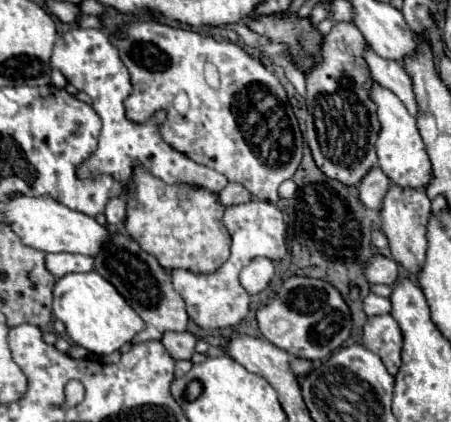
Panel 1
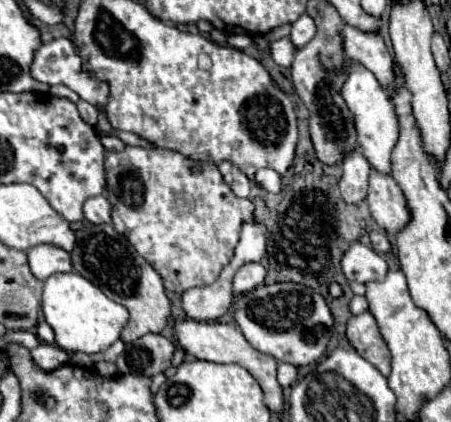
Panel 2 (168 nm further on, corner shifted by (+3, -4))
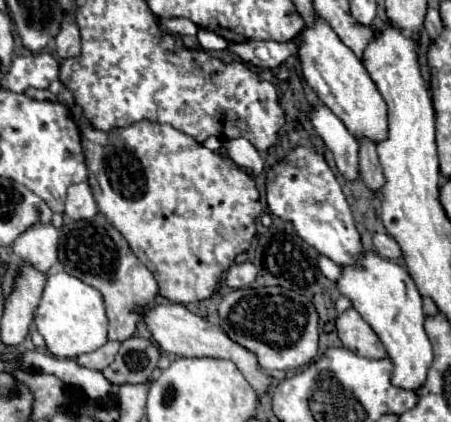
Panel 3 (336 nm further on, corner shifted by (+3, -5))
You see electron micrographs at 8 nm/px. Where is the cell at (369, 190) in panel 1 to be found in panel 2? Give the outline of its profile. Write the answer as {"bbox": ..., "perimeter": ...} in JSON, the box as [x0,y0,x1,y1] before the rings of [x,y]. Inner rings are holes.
{"bbox":[339,151,371,205],"perimeter":[[[353,151],[341,163],[343,177],[339,181],[341,195],[347,203],[355,205],[367,199],[367,177],[371,175],[371,165],[361,151]]]}

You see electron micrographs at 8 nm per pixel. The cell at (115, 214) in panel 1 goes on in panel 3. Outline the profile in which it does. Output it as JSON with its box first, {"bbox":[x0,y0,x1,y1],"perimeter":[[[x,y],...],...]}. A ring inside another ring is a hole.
{"bbox":[63,182,97,220],"perimeter":[[[87,182],[69,186],[67,190],[67,202],[63,214],[73,218],[73,220],[83,220],[83,218],[93,218],[97,214],[97,202],[91,194],[91,188]]]}

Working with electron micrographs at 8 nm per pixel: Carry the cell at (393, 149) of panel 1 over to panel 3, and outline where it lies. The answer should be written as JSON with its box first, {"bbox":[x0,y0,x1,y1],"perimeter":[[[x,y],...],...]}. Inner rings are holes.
{"bbox":[297,16,387,142],"perimeter":[[[315,16],[313,24],[307,24],[299,32],[297,42],[297,58],[301,62],[303,76],[317,92],[319,100],[343,120],[355,138],[365,136],[373,142],[383,140],[387,136],[387,108],[383,106],[383,98],[379,90],[375,90],[375,84],[371,82],[371,76],[363,68],[361,60],[339,40],[333,28],[321,16]]]}

